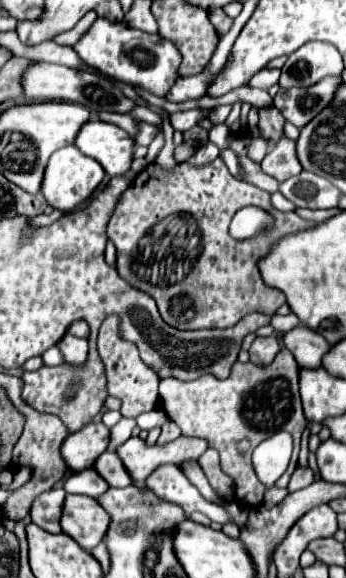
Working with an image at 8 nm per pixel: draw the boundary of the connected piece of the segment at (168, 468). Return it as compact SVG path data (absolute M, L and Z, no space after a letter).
M163 463L159 465L151 477L147 479L147 487L151 491L155 491L155 495L167 503L173 503L173 505L179 505L185 513L185 517L189 517L193 511L201 511L205 513L211 521L217 521L221 525L225 523L233 523L233 519L229 517L229 513L205 499L195 485L191 485L191 481L179 471L177 465L171 465L171 463Z

